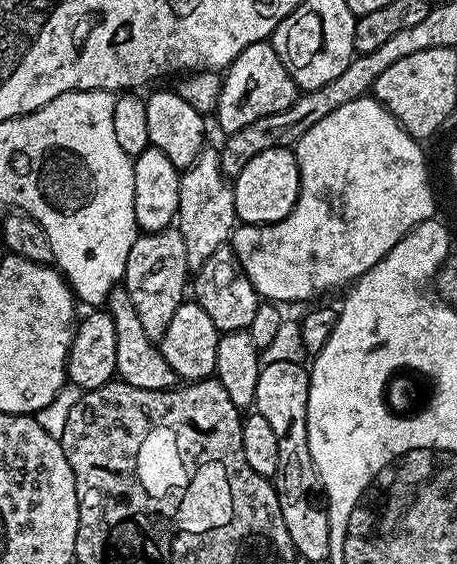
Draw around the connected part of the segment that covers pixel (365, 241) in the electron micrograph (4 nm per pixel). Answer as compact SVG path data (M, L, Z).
M371 95L354 99L338 107L338 111L330 111L326 119L314 123L314 127L310 127L310 131L306 131L306 135L302 135L302 139L298 139L294 146L296 162L300 168L300 194L290 215L286 215L280 221L275 221L273 225L237 224L230 238L230 247L236 252L236 261L250 279L252 286L256 288L257 294L272 303L308 301L311 297L326 292L327 289L336 289L344 284L347 286L366 271L373 269L391 251L394 243L398 243L398 239L406 236L418 223L433 220L437 216L436 197L432 194L431 183L428 182L428 161L424 158L424 148L425 146L415 137L410 136L402 127L402 123L398 123L398 119L394 119L394 115L390 115L390 111L386 111L386 107L378 104L376 98Z

